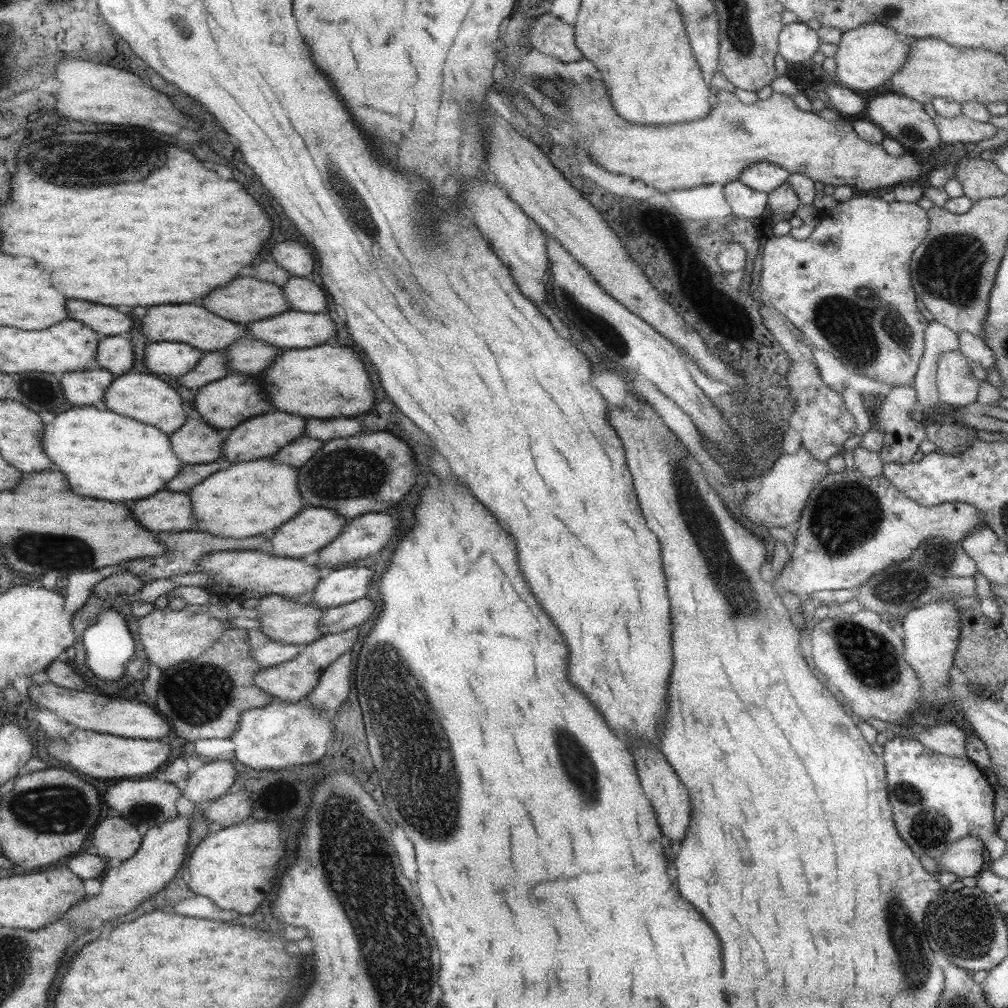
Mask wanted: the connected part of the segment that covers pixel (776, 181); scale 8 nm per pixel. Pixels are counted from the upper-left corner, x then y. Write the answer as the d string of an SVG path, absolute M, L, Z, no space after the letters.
M757 162L747 166L739 175L739 179L745 186L755 192L768 194L781 186L789 176L787 170L767 162Z

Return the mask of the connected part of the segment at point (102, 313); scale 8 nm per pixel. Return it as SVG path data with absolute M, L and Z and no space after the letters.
M67 300L65 310L67 310L67 319L79 320L85 326L89 326L93 332L103 334L105 337L123 335L121 332L127 332L131 326L131 320L125 314L93 302Z

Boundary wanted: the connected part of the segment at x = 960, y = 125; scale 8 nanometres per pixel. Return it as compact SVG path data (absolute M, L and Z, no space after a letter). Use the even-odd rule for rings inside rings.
M960 113L955 118L943 118L938 114L932 121L938 130L938 136L944 143L978 143L993 137L998 128L989 122L978 122Z

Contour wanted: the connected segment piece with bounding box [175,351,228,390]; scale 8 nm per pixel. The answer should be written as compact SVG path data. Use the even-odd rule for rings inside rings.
M220 351L206 352L205 356L199 359L189 372L176 376L175 384L192 390L199 389L208 382L223 378L228 373L225 366L226 358Z

